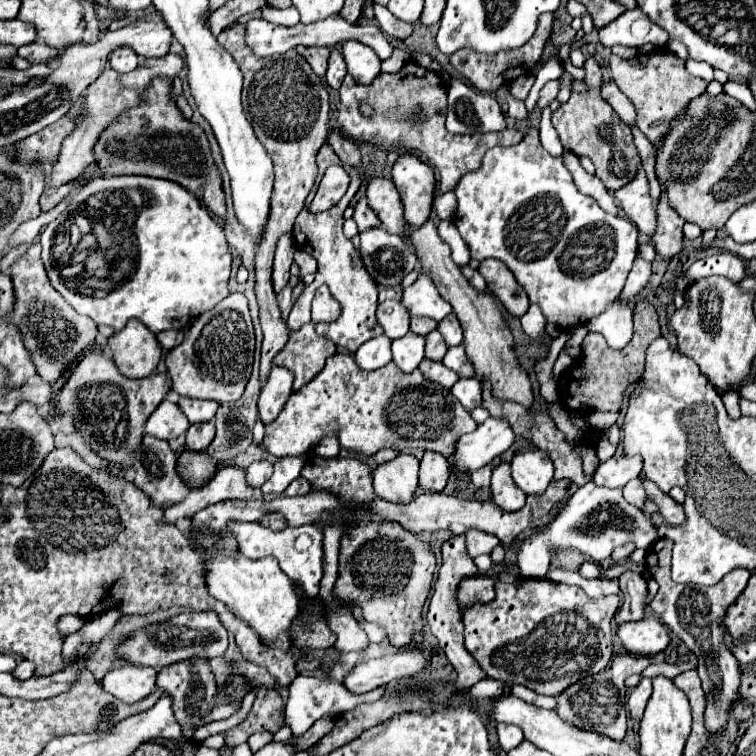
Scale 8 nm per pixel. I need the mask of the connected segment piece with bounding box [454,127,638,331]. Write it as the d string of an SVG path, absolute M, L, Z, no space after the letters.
M530 127L518 145L488 149L480 169L466 173L454 193L458 199L454 223L470 247L470 255L478 261L494 257L506 263L526 289L530 303L540 305L548 323L564 327L564 331L576 329L572 325L588 323L618 299L638 251L638 229L624 217L608 215L592 197L582 195L564 159L544 151L538 129Z

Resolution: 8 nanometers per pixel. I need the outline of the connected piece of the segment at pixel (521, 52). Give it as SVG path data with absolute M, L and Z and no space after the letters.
M542 13L540 21L538 21L538 33L534 33L534 37L524 45L524 47L518 47L514 51L506 51L506 53L498 53L498 57L482 57L482 53L474 53L470 49L460 49L458 53L454 53L450 57L452 65L472 81L472 85L480 91L488 91L488 93L494 93L498 91L502 85L506 85L508 81L516 79L518 75L522 73L528 73L530 67L540 59L542 51L544 51L544 45L546 45L546 39L550 37L550 31L552 31L552 13Z

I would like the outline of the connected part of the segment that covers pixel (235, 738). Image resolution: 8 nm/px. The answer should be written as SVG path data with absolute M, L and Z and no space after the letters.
M260 687L260 691L256 693L256 701L252 705L252 711L248 713L248 719L238 727L226 731L226 747L236 747L240 743L246 743L252 733L258 733L264 729L276 733L282 723L284 723L284 715L282 715L280 693Z

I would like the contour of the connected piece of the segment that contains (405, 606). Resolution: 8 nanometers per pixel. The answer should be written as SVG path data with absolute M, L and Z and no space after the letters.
M362 511L362 523L358 521L358 525L350 529L350 533L346 533L346 537L342 539L340 569L334 591L344 603L348 603L350 599L358 601L364 609L364 619L380 625L392 645L404 647L412 641L412 631L422 629L422 607L432 587L434 565L434 553L414 533L402 529L402 525L398 525L396 521L378 521L376 517L368 517L366 511Z

